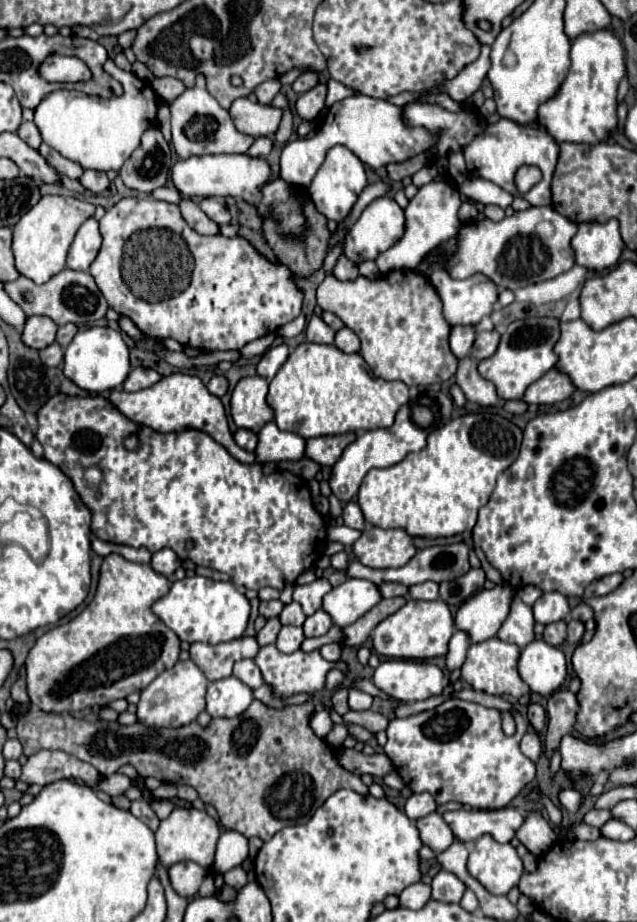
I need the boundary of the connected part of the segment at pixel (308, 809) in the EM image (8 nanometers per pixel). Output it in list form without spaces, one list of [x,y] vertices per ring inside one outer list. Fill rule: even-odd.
[[[253,699],[251,707],[235,719],[213,719],[205,729],[195,721],[175,731],[163,731],[141,723],[125,727],[119,725],[117,721],[107,723],[107,721],[73,719],[67,713],[61,715],[45,713],[33,705],[29,709],[29,717],[19,717],[15,729],[27,757],[43,749],[65,751],[85,763],[91,763],[101,775],[113,775],[121,765],[133,765],[141,777],[155,777],[165,783],[189,785],[197,789],[201,801],[211,803],[215,807],[225,829],[239,831],[245,837],[257,835],[263,841],[267,841],[283,827],[307,823],[307,819],[311,819],[311,815],[339,787],[351,787],[353,791],[367,795],[367,785],[361,781],[361,777],[343,769],[335,751],[327,745],[327,741],[319,739],[315,731],[309,727],[307,715],[311,711],[313,711],[313,703],[305,703],[299,707],[291,705],[281,711],[273,711],[265,707],[261,701]],[[271,755],[275,757],[275,763],[267,763],[267,757]]]

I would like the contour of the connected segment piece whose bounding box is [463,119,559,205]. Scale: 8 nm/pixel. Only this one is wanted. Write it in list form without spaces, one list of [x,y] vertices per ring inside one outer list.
[[[499,119],[497,123],[487,125],[485,131],[477,135],[475,147],[465,147],[463,155],[467,161],[467,169],[473,175],[499,185],[501,189],[509,191],[515,197],[519,195],[515,189],[515,183],[513,183],[517,169],[521,165],[539,167],[543,173],[543,179],[535,187],[531,187],[531,191],[525,193],[523,197],[531,205],[551,205],[551,179],[553,179],[553,171],[555,171],[555,165],[559,159],[559,143],[547,131],[541,131],[539,127],[531,127],[531,125],[519,125],[511,119]]]

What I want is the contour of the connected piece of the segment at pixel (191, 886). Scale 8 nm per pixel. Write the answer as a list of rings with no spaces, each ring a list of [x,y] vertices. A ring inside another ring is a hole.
[[[181,861],[181,863],[175,863],[169,867],[169,879],[171,879],[173,889],[187,899],[197,895],[199,885],[205,875],[207,875],[207,871],[193,861]]]

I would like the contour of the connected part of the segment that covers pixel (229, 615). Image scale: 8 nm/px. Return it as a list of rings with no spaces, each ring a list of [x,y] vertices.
[[[187,577],[183,581],[175,581],[165,597],[161,597],[153,605],[153,613],[171,627],[181,641],[203,641],[209,645],[217,645],[223,641],[233,641],[241,637],[247,629],[251,605],[249,599],[237,591],[231,581],[213,581],[207,577]]]

